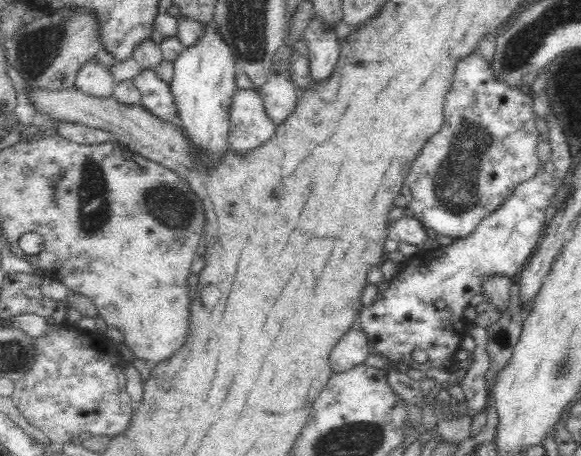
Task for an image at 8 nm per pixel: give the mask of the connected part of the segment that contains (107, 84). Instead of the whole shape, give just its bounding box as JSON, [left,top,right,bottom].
[74,56,115,96]

